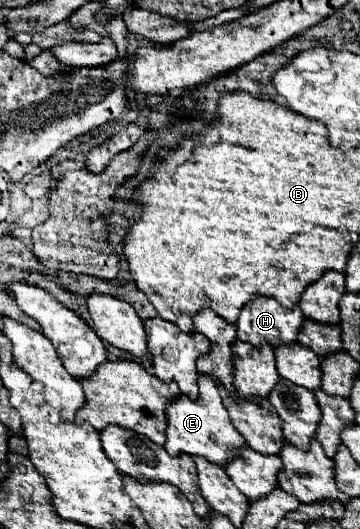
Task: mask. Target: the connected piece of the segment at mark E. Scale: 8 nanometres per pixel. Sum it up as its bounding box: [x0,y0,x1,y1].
[165,375,245,465]

